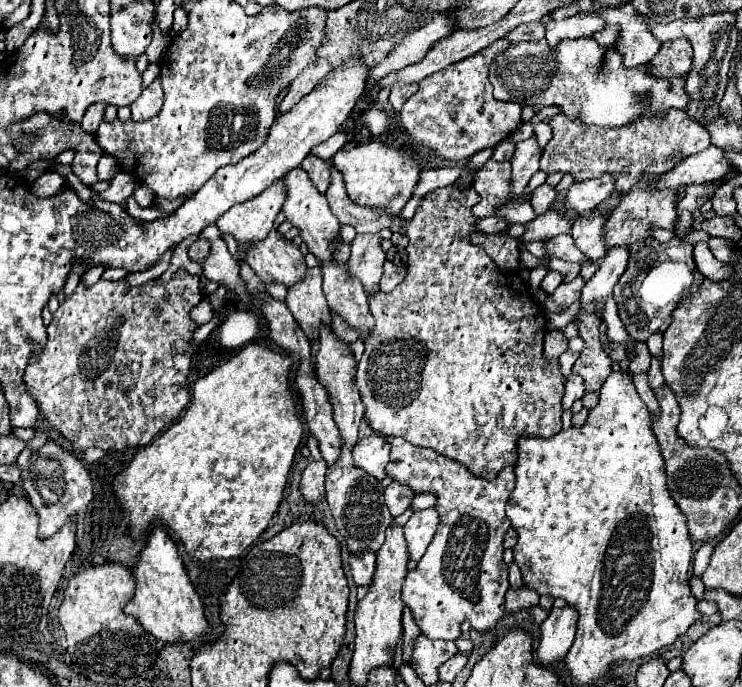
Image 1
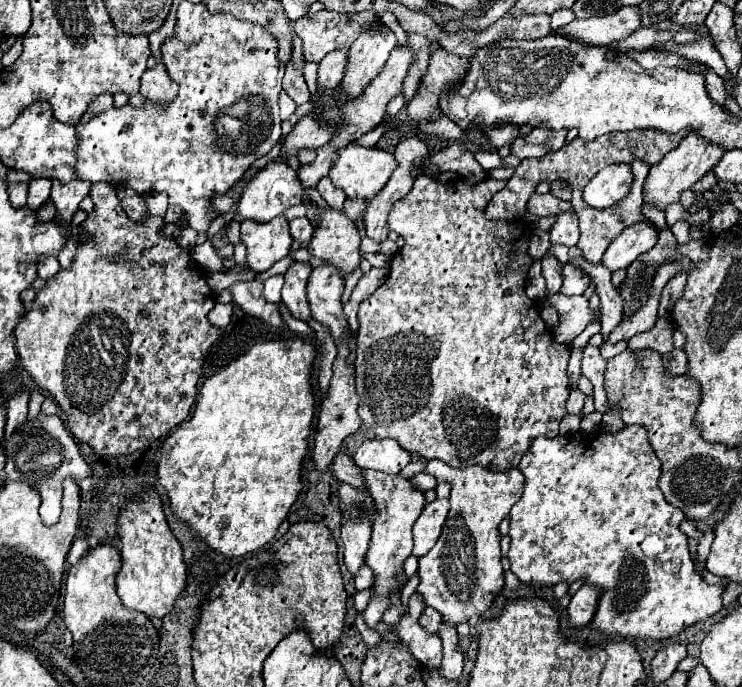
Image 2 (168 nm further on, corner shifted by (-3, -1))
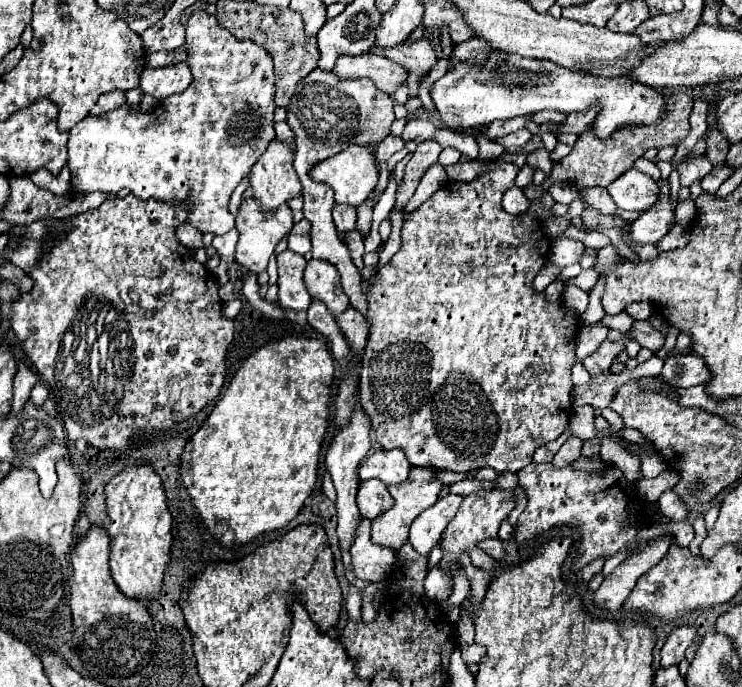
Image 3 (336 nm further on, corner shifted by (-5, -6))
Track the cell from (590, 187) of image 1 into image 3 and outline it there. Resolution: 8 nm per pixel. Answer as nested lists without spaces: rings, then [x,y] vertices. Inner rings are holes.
[[[631,168],[621,174],[611,186],[605,188],[617,208],[621,210],[645,210],[651,208],[659,194],[659,184],[643,172]]]

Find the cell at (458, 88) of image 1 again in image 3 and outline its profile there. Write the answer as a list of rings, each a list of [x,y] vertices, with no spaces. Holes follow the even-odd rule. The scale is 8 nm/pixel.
[[[425,38],[419,40],[419,42],[413,42],[413,44],[393,46],[389,50],[379,50],[379,48],[373,46],[369,52],[383,54],[383,56],[391,58],[393,62],[399,62],[401,66],[407,66],[407,70],[411,70],[411,74],[415,74],[415,78],[411,78],[411,82],[409,82],[411,96],[417,96],[421,82],[429,76],[433,66],[439,62],[435,50],[431,48],[431,44]]]

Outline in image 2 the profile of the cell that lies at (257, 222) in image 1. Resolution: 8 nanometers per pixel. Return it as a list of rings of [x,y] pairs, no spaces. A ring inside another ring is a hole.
[[[281,159],[269,161],[251,181],[249,187],[245,187],[245,193],[239,199],[239,215],[245,219],[255,219],[255,221],[271,221],[277,217],[281,211],[285,211],[291,205],[299,205],[303,201],[303,187],[297,181],[295,171]]]

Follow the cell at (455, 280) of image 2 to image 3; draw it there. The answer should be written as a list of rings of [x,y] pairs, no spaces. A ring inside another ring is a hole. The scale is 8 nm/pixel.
[[[495,164],[483,176],[471,182],[449,182],[437,190],[429,200],[425,200],[417,210],[407,214],[401,230],[401,250],[371,278],[373,286],[369,290],[369,342],[363,354],[363,370],[359,380],[359,404],[363,412],[371,418],[371,428],[381,448],[399,448],[407,454],[411,466],[429,466],[433,470],[451,470],[451,472],[469,472],[473,468],[491,466],[497,472],[519,472],[523,466],[533,462],[537,448],[559,438],[569,426],[569,412],[565,406],[571,406],[571,368],[575,364],[575,336],[577,336],[577,316],[563,306],[563,302],[547,304],[543,294],[533,292],[531,282],[537,272],[547,262],[551,248],[549,238],[545,236],[541,222],[533,220],[529,214],[507,214],[501,206],[503,194],[515,184],[519,166],[515,164]]]

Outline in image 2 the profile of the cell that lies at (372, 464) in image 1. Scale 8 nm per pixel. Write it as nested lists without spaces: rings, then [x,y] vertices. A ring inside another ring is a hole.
[[[367,439],[357,449],[353,459],[361,469],[375,469],[395,475],[411,461],[411,453],[401,449],[401,445],[393,439]]]

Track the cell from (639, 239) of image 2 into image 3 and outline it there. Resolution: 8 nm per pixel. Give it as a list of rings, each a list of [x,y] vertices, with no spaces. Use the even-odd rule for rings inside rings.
[[[667,180],[661,182],[661,202],[657,208],[643,212],[629,226],[629,238],[635,244],[657,244],[673,224],[673,210],[669,204],[669,186]]]

